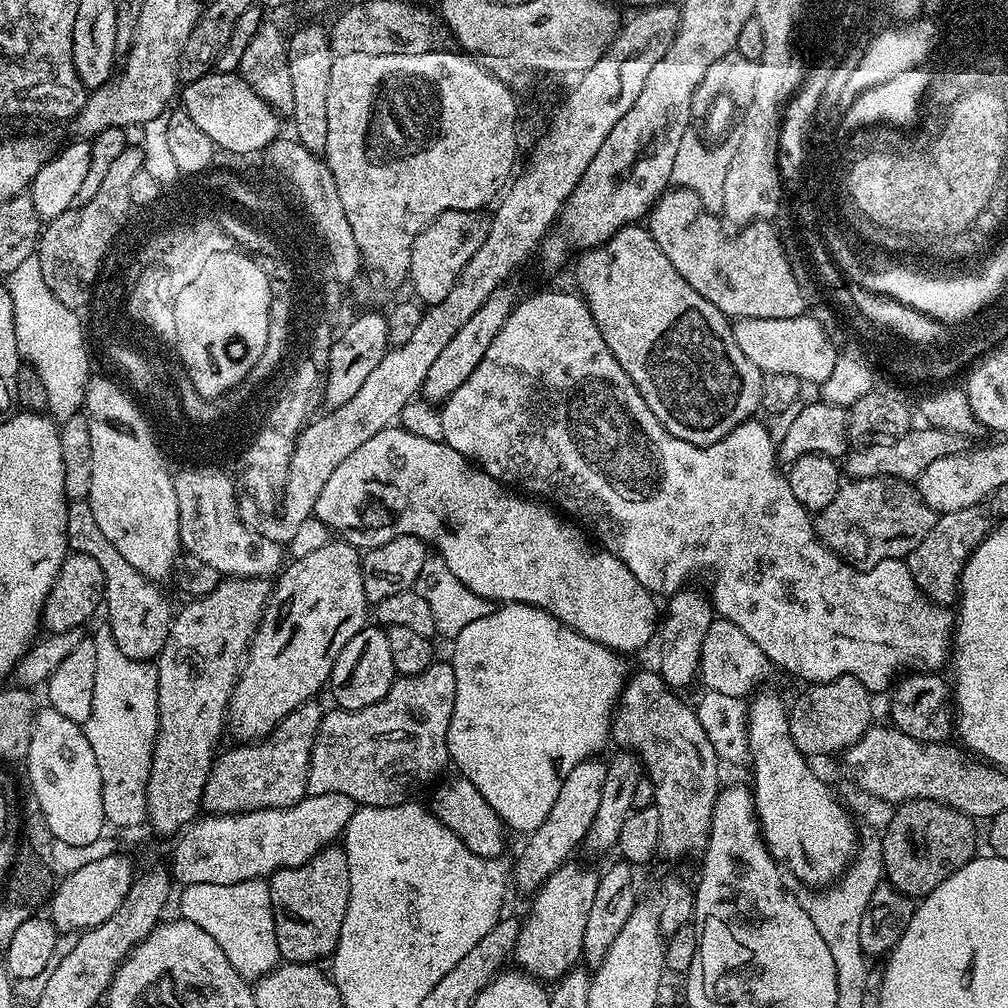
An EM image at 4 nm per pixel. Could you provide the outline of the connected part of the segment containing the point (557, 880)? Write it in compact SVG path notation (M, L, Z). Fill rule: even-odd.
M567 862L554 870L534 895L531 897L532 909L528 917L523 917L520 933L516 939L514 960L517 960L523 971L539 978L544 982L556 982L567 972L581 963L584 954L583 936L586 934L586 921L590 918L590 909L594 907L594 894L598 894L600 877L597 869L583 868L580 864Z

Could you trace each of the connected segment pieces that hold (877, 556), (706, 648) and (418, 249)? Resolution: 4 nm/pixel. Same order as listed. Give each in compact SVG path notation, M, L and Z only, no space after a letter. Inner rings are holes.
M875 476L865 480L849 479L841 483L834 502L830 502L830 506L826 506L826 510L819 513L818 535L830 551L854 558L861 569L867 570L883 560L899 560L907 557L908 553L914 550L914 546L918 546L918 542L922 542L926 534L930 534L937 515L938 513L930 506L926 506L926 502L909 481L900 480L897 476Z
M713 619L710 631L706 634L706 642L702 642L700 655L699 679L704 679L703 687L710 691L730 694L733 698L748 698L761 687L760 684L774 672L774 666L766 658L762 650L754 642L754 638L736 626L734 622ZM760 684L760 685L759 685Z
M454 210L434 218L426 230L416 233L414 246L410 250L410 270L408 280L416 291L415 299L431 306L442 302L458 282L466 262L474 258L474 250L486 242L490 230L490 219L483 211L463 212Z

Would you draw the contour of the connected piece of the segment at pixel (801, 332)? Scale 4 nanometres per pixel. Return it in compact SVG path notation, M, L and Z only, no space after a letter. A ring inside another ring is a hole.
M808 315L794 318L746 318L737 319L732 324L734 342L738 342L738 350L754 362L761 372L773 376L793 376L801 382L808 380L813 386L824 383L830 374L834 374L838 349L829 346L824 340L824 330L818 322Z

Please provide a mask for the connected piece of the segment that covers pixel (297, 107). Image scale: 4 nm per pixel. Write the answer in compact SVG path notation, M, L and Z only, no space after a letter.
M304 24L287 37L288 69L294 82L294 110L290 120L296 127L295 139L306 150L323 154L326 150L326 93L330 90L330 66L334 55L329 40L329 29L320 24Z

